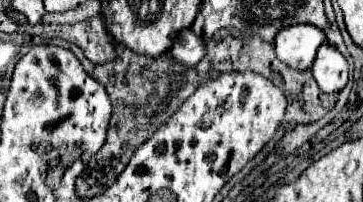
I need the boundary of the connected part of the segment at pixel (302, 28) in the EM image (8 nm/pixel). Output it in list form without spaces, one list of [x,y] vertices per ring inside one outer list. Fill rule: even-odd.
[[[289,25],[273,39],[277,57],[293,69],[309,69],[319,45],[325,41],[323,29],[315,25]]]

